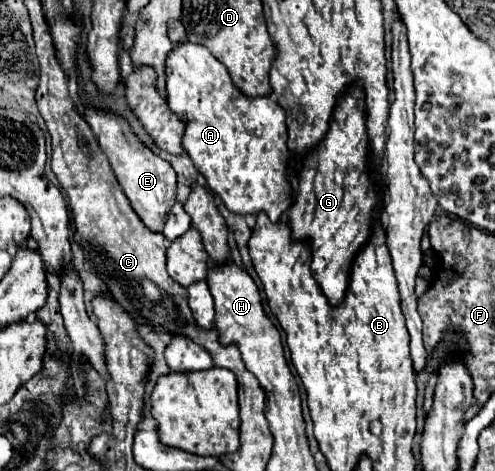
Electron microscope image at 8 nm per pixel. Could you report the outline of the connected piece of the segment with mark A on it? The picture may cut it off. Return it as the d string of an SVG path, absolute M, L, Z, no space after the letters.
M184 41L176 43L166 57L166 89L168 89L168 107L186 127L182 147L188 151L196 169L206 177L212 193L220 195L224 205L238 215L266 211L272 223L292 205L292 187L286 181L288 167L288 127L286 113L272 95L268 97L246 97L234 83L228 69L212 57L202 45Z

